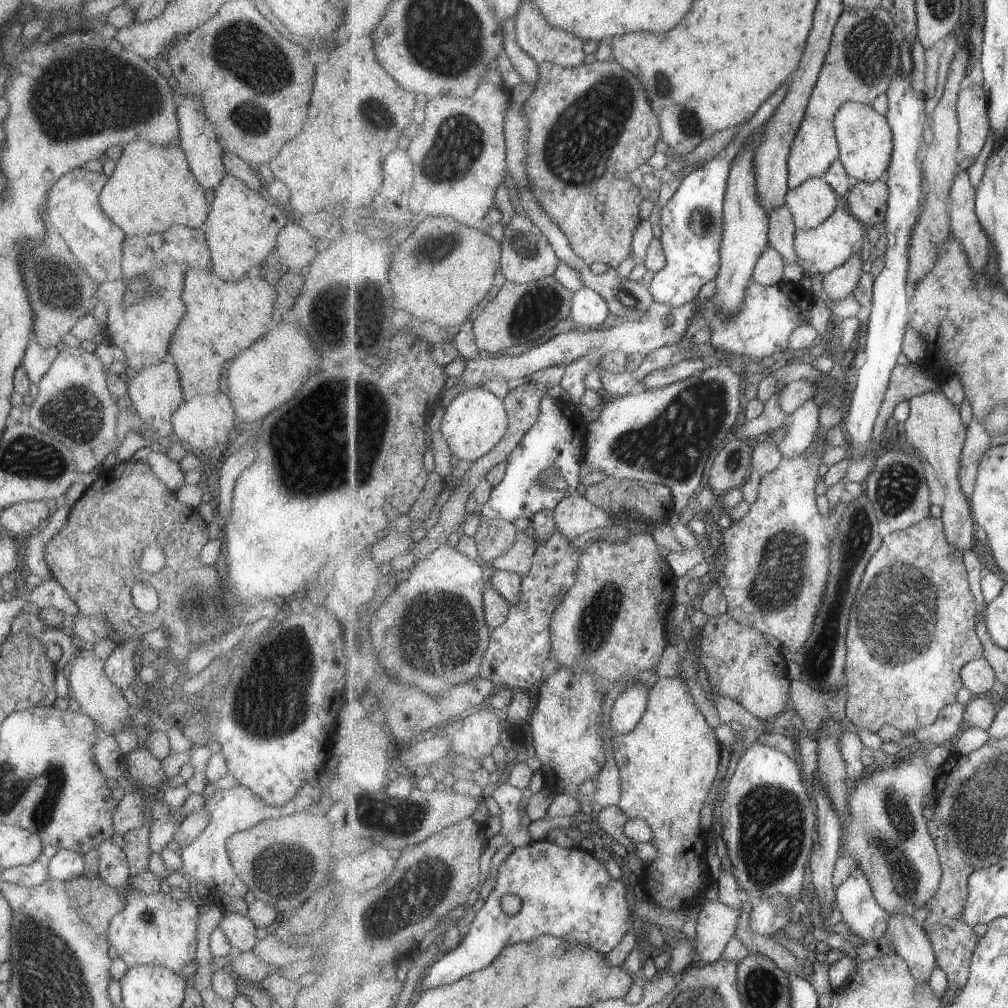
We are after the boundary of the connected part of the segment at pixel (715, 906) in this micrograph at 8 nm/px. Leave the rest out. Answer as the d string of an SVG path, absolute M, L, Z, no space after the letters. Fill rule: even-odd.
M709 901L703 904L697 920L697 933L695 938L696 956L698 959L714 963L721 959L729 938L736 934L737 923L743 910Z

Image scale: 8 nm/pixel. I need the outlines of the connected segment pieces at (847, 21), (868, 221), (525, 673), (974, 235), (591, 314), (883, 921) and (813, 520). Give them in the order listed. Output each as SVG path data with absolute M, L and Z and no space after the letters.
M880 5L873 10L857 7L844 9L835 27L830 51L813 89L806 115L792 144L788 162L788 185L791 189L801 186L811 177L823 176L840 158L834 123L839 108L853 101L872 105L879 95L888 91L892 76L901 66L899 34L893 10L887 11Z
M883 180L858 181L846 194L847 208L867 228L886 220L890 188Z
M556 528L556 531L546 541L540 542L535 556L533 556L532 567L522 576L522 595L519 602L510 605L510 613L505 624L498 626L490 634L490 646L485 651L479 672L484 679L516 690L535 690L537 683L539 683L539 672L545 672L545 670L540 670L541 660L547 660L553 650L552 628L550 627L553 613L577 582L578 566L584 548L571 549L571 541L573 540Z
M961 171L950 194L952 236L962 240L972 267L982 273L989 258L989 238L976 211L976 191L969 172Z
M583 286L574 293L571 317L581 329L593 330L601 326L610 313L608 300L594 288Z
M855 869L836 890L843 922L866 943L885 936L891 914L876 899L874 888L862 869Z
M815 452L810 456L803 454L795 458L784 456L781 466L763 478L759 500L751 505L750 511L743 518L733 522L723 532L727 564L718 583L727 600L727 612L736 621L777 638L794 653L806 646L814 631L814 622L818 618L830 580L832 538L825 530L825 518L819 512L815 492L821 457Z

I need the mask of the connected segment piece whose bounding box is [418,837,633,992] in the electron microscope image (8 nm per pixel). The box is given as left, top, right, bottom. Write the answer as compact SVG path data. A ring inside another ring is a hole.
M546 837L540 841L532 841L528 845L515 848L511 856L500 866L497 886L487 897L483 908L477 912L476 918L470 924L470 929L464 936L462 943L452 951L445 951L445 954L438 957L427 968L425 978L418 987L422 992L453 984L464 976L489 966L506 946L531 942L543 934L547 934L547 932L551 932L555 936L563 936L567 942L571 940L569 943L587 943L588 946L607 954L622 942L629 930L633 930L633 920L629 922L631 912L629 912L629 902L627 902L627 887L621 882L621 878L611 878L605 863L597 860L592 852L586 851L579 845L573 848L563 848L560 844L550 841ZM505 894L519 896L522 907L518 913L509 915L501 908L501 898Z

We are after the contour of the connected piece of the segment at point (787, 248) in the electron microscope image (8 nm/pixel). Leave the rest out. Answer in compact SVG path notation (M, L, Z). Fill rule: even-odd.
M781 205L770 210L770 244L785 257L786 263L798 262L795 235L798 228L788 206Z

